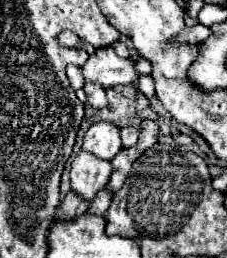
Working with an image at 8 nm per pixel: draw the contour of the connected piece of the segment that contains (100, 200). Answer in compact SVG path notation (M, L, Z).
M109 186L103 188L103 192L99 192L93 200L91 200L91 206L89 206L89 214L105 214L107 208L109 208L109 202L113 198L113 192L109 192Z

